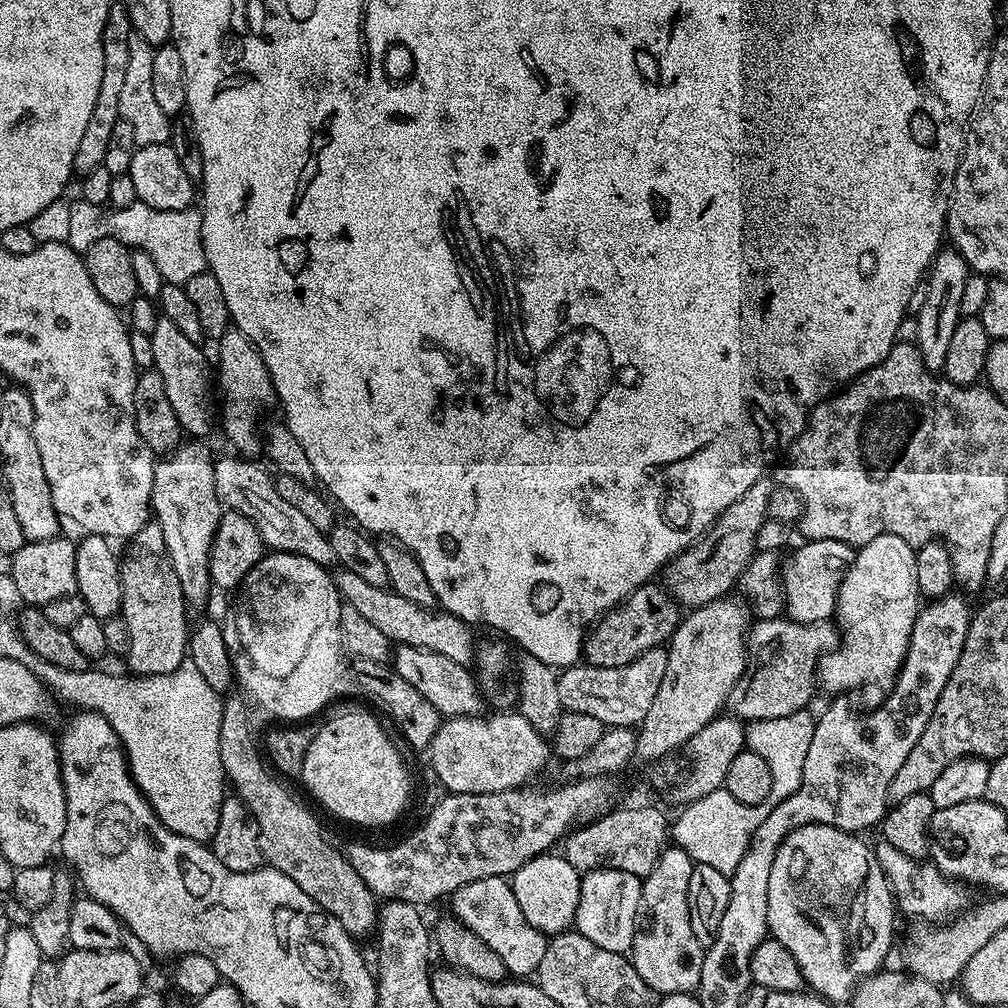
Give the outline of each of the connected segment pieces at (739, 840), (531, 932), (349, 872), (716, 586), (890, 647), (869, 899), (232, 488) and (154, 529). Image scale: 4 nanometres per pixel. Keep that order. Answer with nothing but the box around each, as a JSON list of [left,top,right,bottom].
[[670,711,816,874],[450,877,548,978],[220,695,378,938],[662,478,774,610],[818,534,922,694],[768,824,898,1002],[214,455,336,566],[120,522,190,676]]

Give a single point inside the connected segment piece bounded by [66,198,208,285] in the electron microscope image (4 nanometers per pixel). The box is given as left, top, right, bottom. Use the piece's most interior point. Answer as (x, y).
(173, 238)

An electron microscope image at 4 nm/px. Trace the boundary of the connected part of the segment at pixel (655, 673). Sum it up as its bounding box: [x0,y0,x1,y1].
[558,647,667,728]

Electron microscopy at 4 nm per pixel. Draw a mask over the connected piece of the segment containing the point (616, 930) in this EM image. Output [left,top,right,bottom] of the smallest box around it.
[574,868,642,954]

